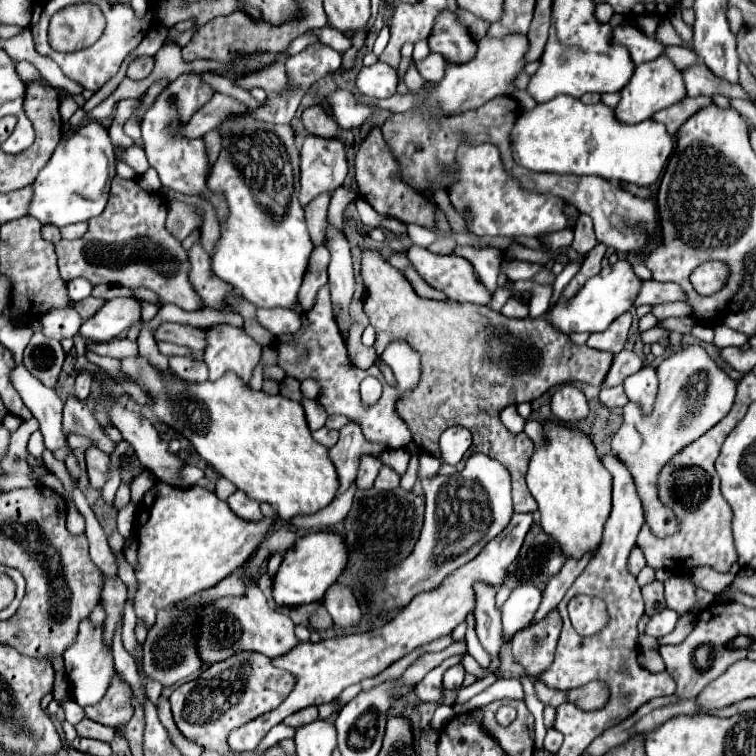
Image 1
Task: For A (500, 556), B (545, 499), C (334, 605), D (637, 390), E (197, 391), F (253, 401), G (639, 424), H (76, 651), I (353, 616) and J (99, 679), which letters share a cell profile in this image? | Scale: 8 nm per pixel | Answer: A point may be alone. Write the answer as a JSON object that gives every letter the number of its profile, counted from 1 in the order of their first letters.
{"A":1,"B":2,"C":3,"D":4,"E":5,"F":5,"G":6,"H":7,"I":3,"J":7}

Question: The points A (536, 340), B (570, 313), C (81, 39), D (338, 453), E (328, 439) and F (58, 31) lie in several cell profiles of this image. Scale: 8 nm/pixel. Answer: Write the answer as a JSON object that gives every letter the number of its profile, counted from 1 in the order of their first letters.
{"A":1,"B":2,"C":3,"D":4,"E":5,"F":3}

